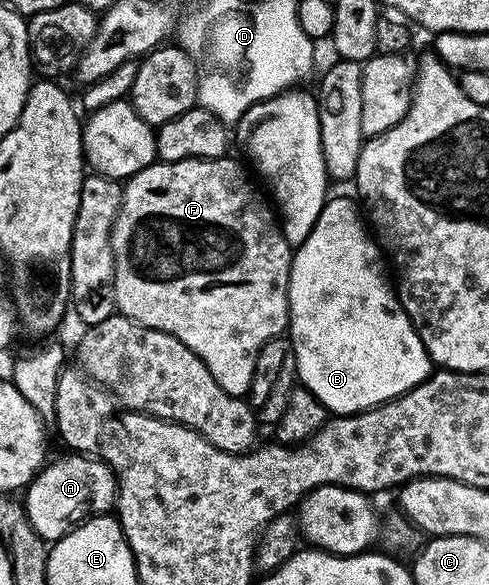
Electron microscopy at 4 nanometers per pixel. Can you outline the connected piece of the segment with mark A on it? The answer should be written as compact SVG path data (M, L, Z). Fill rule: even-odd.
M67 456L60 462L47 464L36 475L34 482L25 490L27 502L25 509L27 518L31 521L31 526L39 533L39 537L44 538L48 544L61 541L67 534L77 526L82 526L84 522L96 517L107 516L116 509L117 506L117 483L115 473L110 466L102 460L96 460L91 456Z

